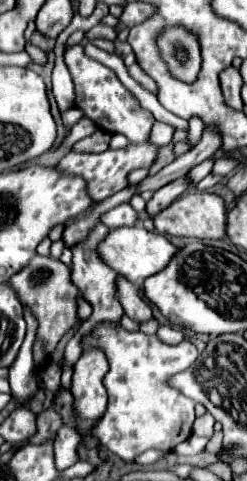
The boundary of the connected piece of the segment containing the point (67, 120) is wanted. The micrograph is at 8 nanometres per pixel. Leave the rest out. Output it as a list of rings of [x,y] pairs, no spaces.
[[[69,108],[69,110],[65,110],[65,112],[61,114],[61,120],[63,120],[63,124],[65,124],[67,128],[73,128],[81,118],[83,118],[83,112],[77,110],[77,108]]]

